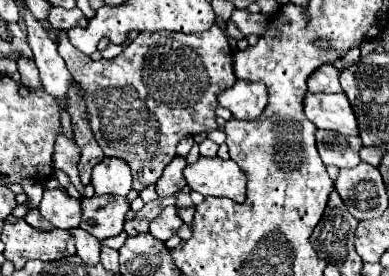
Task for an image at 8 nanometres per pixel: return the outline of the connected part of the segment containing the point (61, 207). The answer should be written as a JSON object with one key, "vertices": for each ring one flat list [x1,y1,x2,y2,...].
{"vertices":[[45,190,43,200,39,204,39,212,47,218,55,228,71,230,81,222,81,202,63,190]]}

